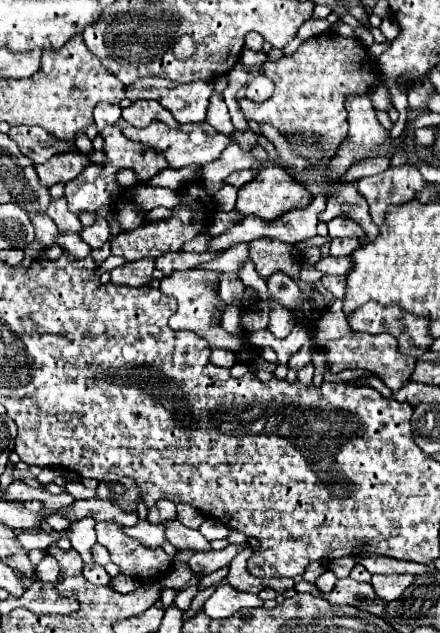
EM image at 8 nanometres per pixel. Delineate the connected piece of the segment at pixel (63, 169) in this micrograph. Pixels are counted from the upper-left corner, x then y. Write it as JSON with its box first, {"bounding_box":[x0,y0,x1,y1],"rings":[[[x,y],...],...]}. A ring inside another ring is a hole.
{"bounding_box":[36,152,88,188],"rings":[[[68,152],[68,154],[58,154],[52,156],[48,162],[38,164],[36,172],[40,176],[40,184],[50,188],[52,184],[58,182],[68,182],[76,178],[86,166],[88,166],[88,156],[80,152]]]}

